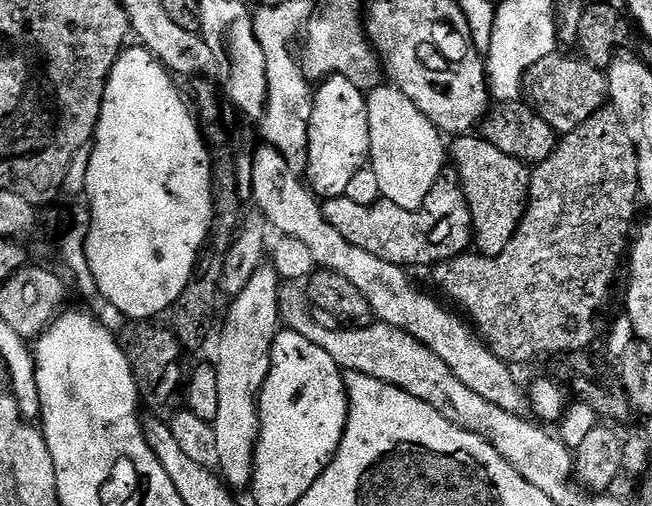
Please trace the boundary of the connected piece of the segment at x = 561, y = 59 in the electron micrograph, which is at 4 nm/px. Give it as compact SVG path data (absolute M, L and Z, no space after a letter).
M564 50L551 52L526 70L523 99L534 109L557 134L573 132L594 115L599 108L609 103L608 77L605 69L596 68L589 60L579 55L567 56Z

